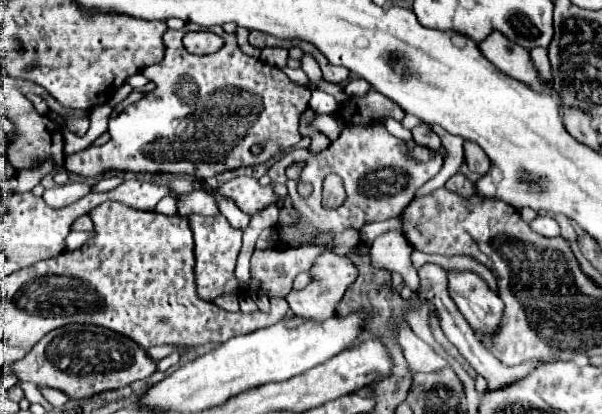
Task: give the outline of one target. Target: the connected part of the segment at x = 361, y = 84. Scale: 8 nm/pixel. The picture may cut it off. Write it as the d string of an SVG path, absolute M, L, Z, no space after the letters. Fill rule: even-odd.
M352 80L352 82L348 82L346 86L344 86L344 90L346 90L346 94L350 94L350 96L356 96L356 94L360 94L360 96L364 96L368 90L370 90L370 84L366 82L366 80Z

